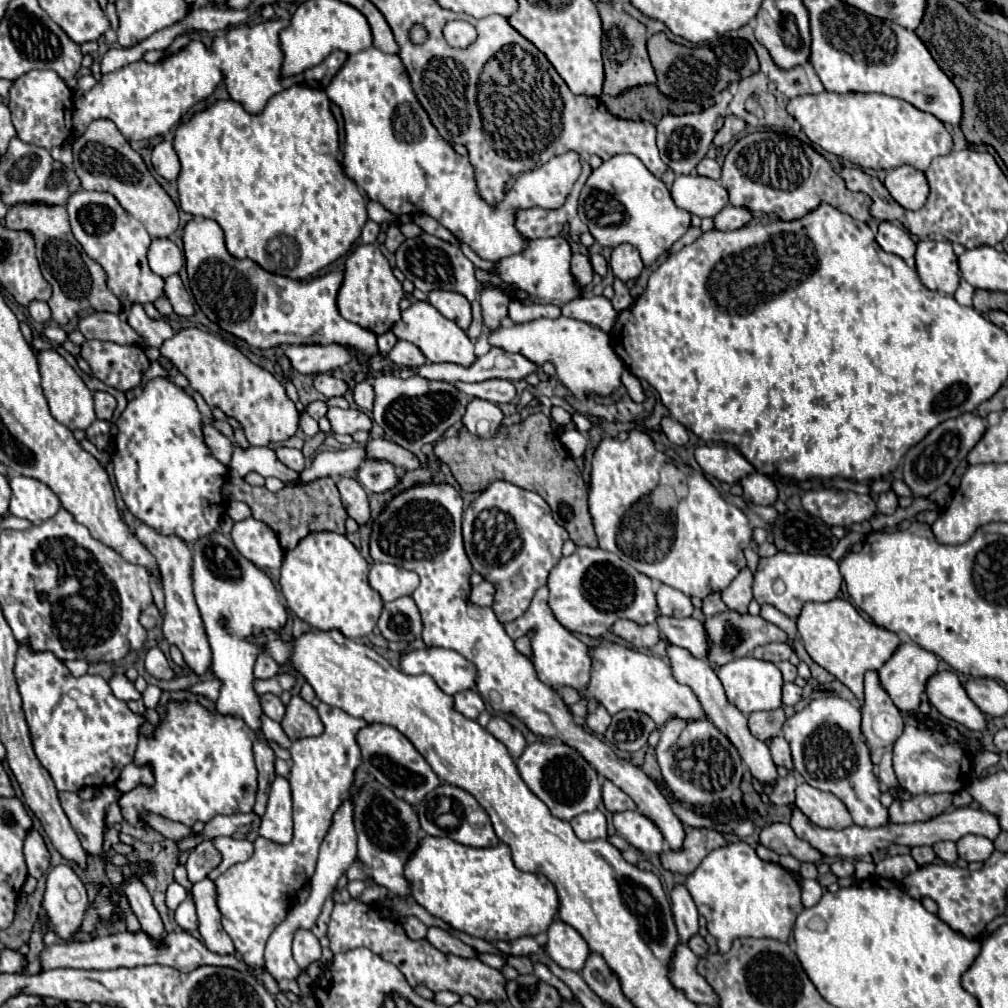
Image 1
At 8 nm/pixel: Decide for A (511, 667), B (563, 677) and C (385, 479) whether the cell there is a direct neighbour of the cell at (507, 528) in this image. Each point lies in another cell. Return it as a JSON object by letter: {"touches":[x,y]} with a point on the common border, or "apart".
{"A":{"touches":[463,543]},"B":{"touches":[528,606]},"C":"apart"}

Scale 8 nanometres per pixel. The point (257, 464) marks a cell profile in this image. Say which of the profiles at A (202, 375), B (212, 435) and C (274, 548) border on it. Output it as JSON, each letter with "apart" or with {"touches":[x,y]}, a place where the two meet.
{"A":{"touches":[259,446]},"B":{"touches":[232,454]},"C":"apart"}

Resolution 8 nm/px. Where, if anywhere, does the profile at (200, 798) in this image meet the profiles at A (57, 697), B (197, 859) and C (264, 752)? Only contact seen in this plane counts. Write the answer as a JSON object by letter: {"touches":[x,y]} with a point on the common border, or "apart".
{"A":{"touches":[136,747]},"B":"apart","C":{"touches":[256,771]}}

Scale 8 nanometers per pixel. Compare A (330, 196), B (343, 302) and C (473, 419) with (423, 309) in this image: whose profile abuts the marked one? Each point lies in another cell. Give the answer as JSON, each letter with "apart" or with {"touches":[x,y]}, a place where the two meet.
{"A":"apart","B":{"touches":[397,321]},"C":"apart"}

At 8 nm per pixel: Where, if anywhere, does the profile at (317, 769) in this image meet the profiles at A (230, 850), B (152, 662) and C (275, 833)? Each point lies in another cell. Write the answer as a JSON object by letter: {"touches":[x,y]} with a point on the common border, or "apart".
{"A":{"touches":[235,863]},"B":"apart","C":{"touches":[292,820]}}

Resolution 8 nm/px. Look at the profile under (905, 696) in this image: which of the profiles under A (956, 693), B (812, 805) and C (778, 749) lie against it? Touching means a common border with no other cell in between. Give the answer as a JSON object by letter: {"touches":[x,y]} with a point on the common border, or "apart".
{"A":{"touches":[927,680]},"B":"apart","C":"apart"}

